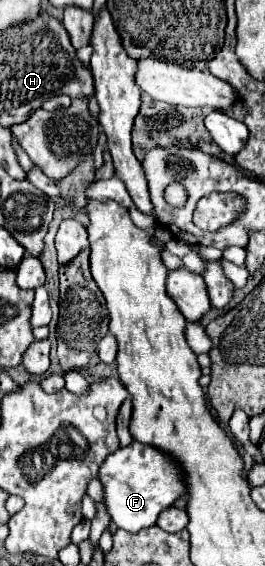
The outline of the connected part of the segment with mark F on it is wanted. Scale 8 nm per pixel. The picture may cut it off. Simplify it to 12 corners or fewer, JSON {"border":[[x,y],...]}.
{"border":[[132,442],[98,478],[112,522],[132,534],[186,492],[178,464]]}

